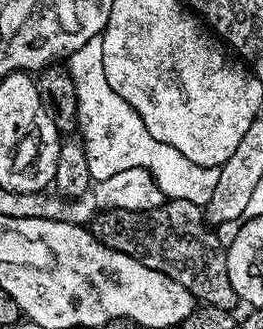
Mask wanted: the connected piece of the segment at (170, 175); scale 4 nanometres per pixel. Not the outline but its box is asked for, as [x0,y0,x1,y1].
[66,47,209,207]

